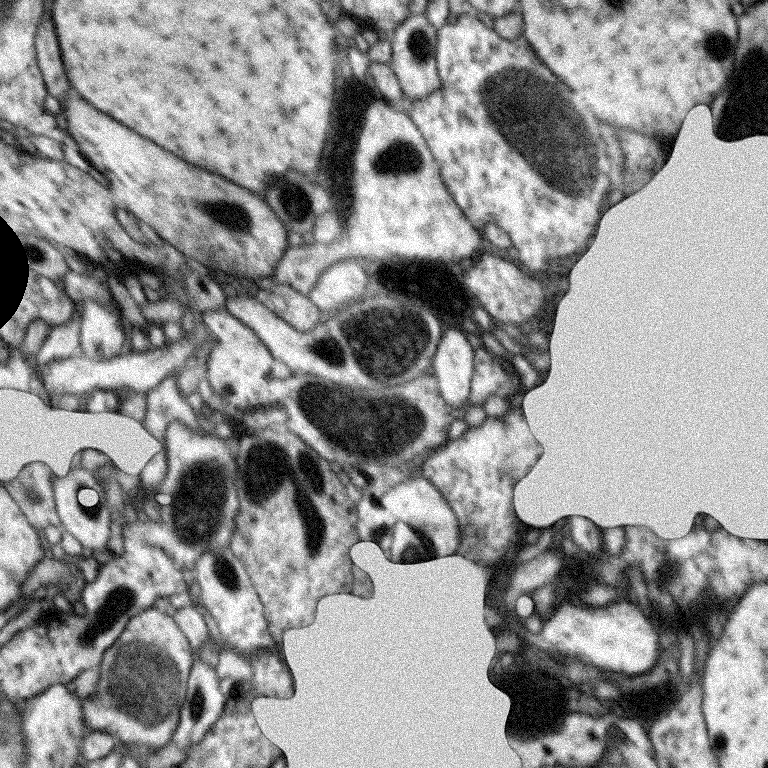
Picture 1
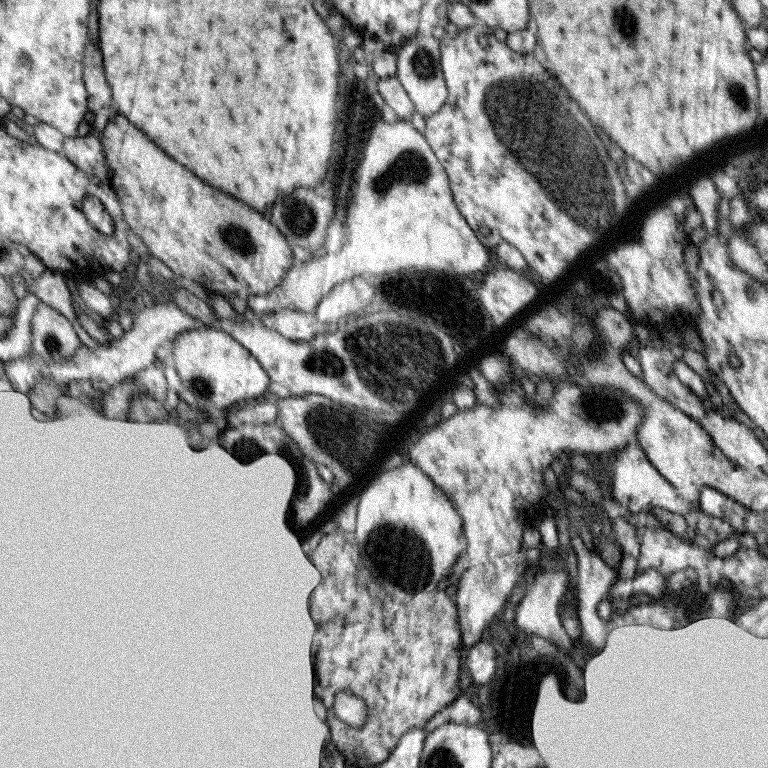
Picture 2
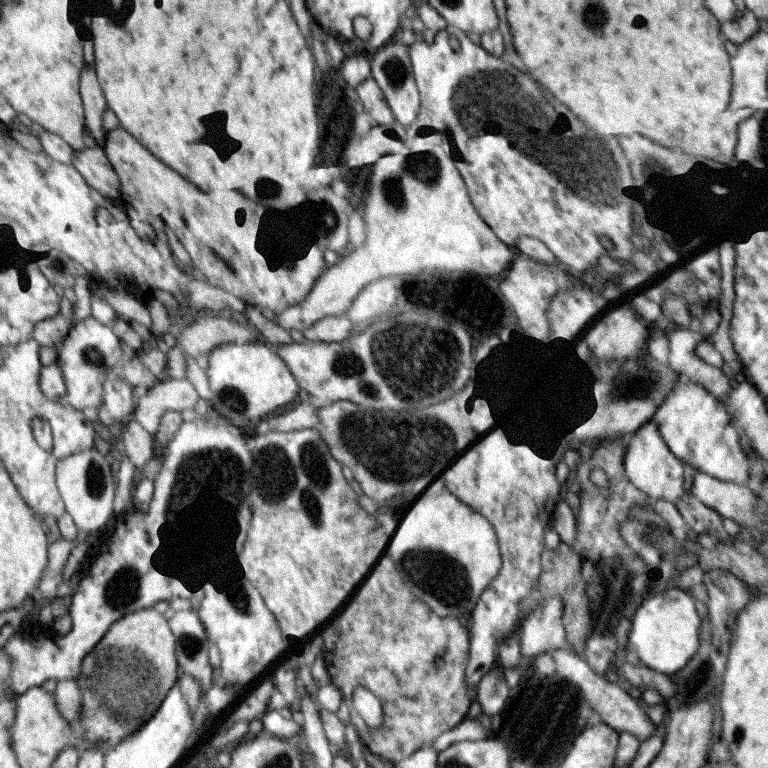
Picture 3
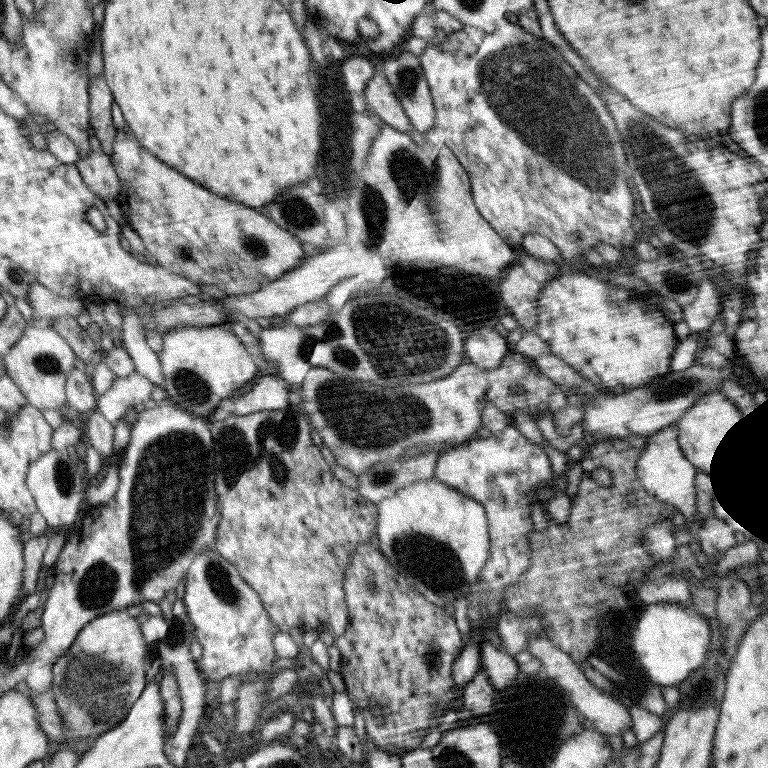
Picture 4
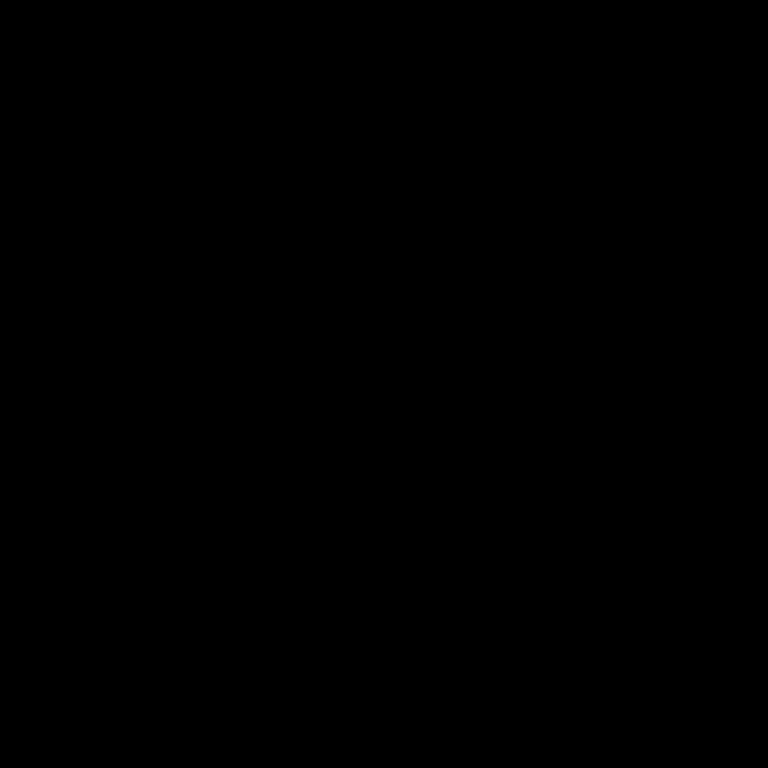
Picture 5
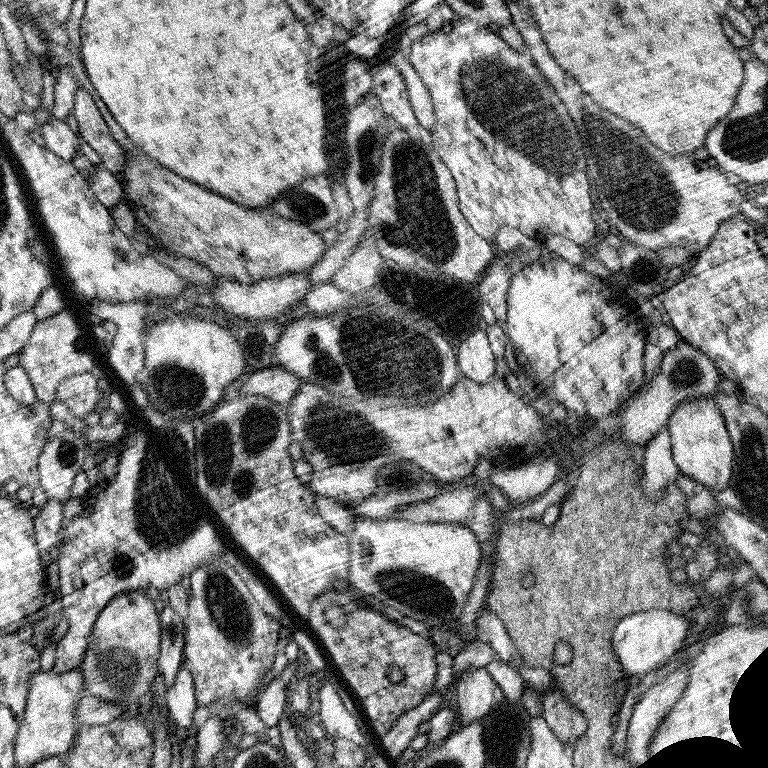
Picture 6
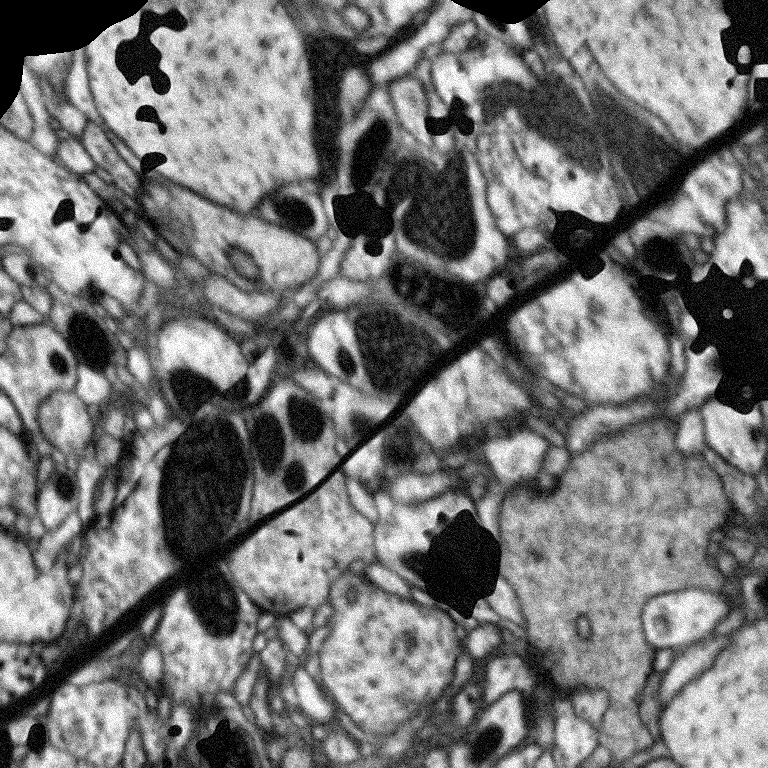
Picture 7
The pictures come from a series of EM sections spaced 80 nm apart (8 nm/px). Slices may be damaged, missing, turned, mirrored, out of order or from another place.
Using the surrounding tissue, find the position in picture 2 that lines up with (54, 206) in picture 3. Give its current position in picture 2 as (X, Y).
(42, 193)

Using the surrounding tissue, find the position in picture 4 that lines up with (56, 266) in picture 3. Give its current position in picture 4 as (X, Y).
(6, 276)

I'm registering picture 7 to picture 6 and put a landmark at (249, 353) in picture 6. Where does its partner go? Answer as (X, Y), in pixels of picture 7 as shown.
(282, 347)

